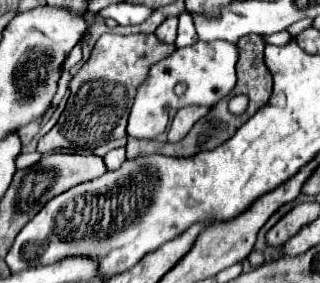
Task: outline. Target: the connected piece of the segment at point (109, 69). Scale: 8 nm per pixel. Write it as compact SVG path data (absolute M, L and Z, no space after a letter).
M104 33L84 67L70 81L70 97L58 123L38 141L40 153L56 149L88 149L94 151L102 143L126 137L126 119L134 103L138 87L146 81L154 63L174 53L174 45L160 43L156 35L114 35Z

